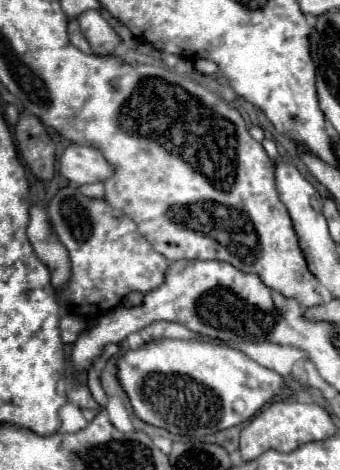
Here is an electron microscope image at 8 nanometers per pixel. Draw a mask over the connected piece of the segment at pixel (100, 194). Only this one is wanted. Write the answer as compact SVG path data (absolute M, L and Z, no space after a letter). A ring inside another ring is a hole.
M92 183L92 185L82 185L80 193L84 193L86 197L94 197L94 199L104 199L104 183Z

